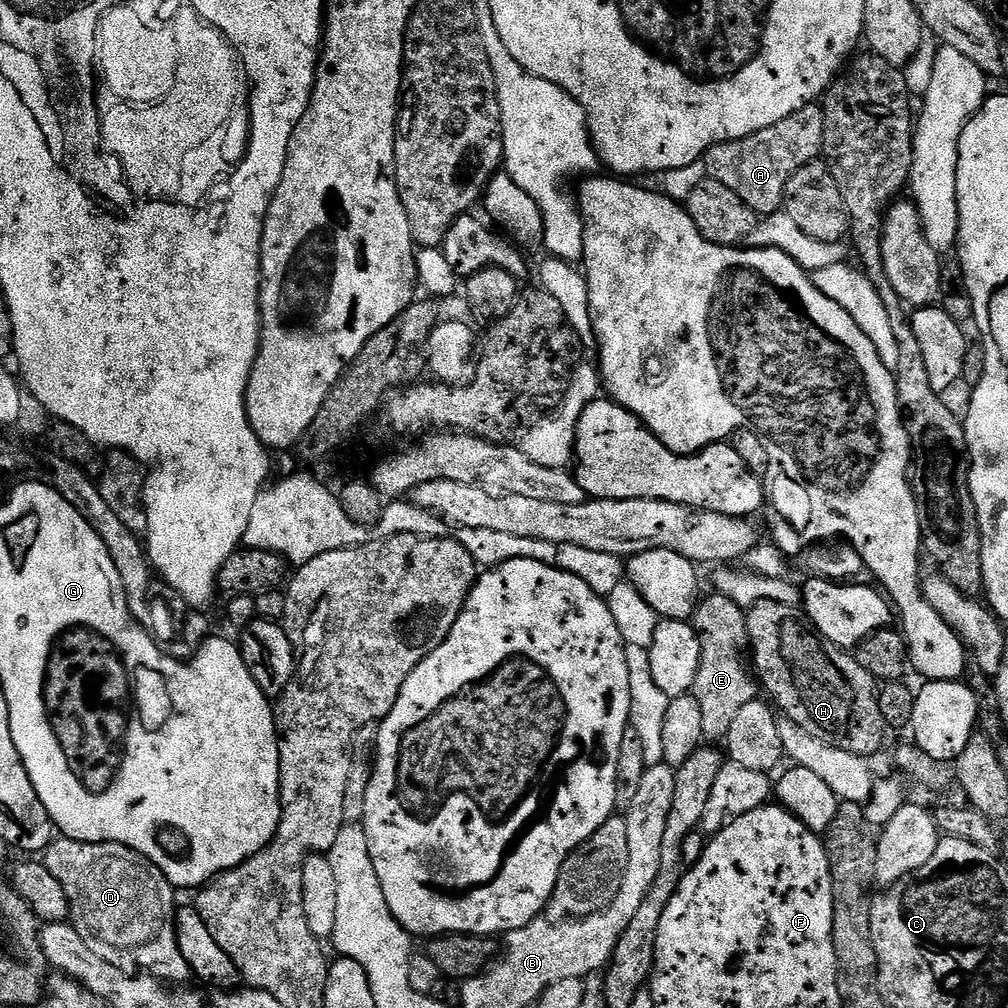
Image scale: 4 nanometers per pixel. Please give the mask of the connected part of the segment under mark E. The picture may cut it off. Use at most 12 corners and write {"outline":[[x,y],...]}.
{"outline":[[709,595],[695,609],[692,692],[705,741],[727,737],[757,699],[745,609]]}

